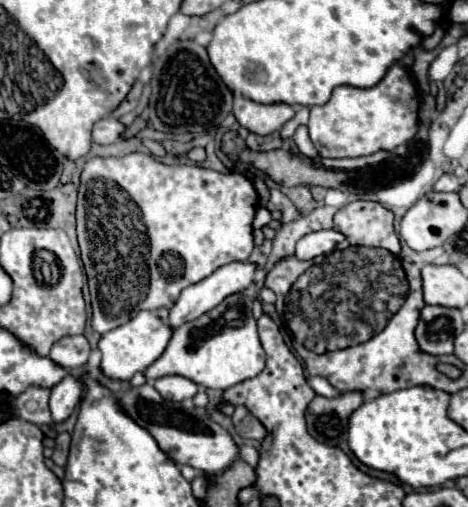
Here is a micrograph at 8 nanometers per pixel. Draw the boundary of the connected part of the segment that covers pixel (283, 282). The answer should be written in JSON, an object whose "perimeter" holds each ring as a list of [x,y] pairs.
{"perimeter":[[[295,256],[285,258],[285,261],[277,263],[265,279],[265,285],[276,295],[275,307],[279,315],[283,315],[285,300],[291,286],[298,277],[315,263],[314,260],[302,261]]]}

